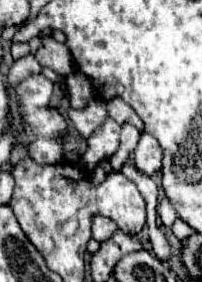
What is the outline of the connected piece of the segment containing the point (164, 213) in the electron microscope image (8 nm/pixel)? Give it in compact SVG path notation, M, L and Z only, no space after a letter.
M163 197L163 199L159 201L157 213L159 213L159 217L161 217L161 221L163 221L165 227L171 227L173 221L177 219L177 213L175 213L175 209L173 209L173 203L171 203L167 197Z

